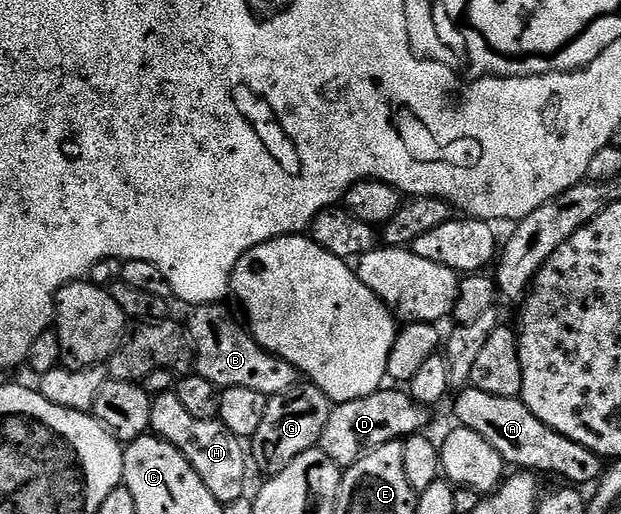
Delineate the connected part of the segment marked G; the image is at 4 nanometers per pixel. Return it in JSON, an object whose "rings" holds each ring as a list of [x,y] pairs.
{"rings":[[[300,384],[284,394],[270,395],[265,420],[261,420],[261,428],[257,428],[249,442],[249,454],[254,465],[256,462],[264,470],[264,475],[279,474],[289,468],[297,456],[316,449],[319,437],[325,432],[325,424],[329,424],[332,409],[332,399],[326,398],[313,384]]]}

